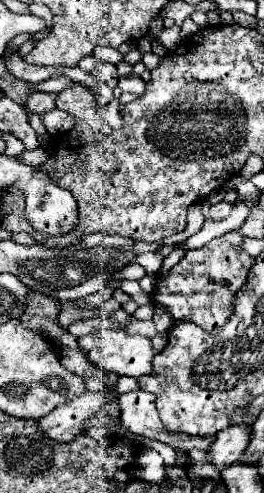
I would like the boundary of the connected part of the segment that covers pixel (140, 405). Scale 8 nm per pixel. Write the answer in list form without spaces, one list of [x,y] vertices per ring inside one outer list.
[[[135,390],[129,394],[121,394],[119,406],[121,406],[121,422],[131,432],[159,440],[173,448],[207,450],[215,440],[215,436],[207,438],[207,436],[187,436],[187,434],[167,432],[167,428],[163,428],[163,422],[155,410],[155,396],[151,396],[151,392]]]

